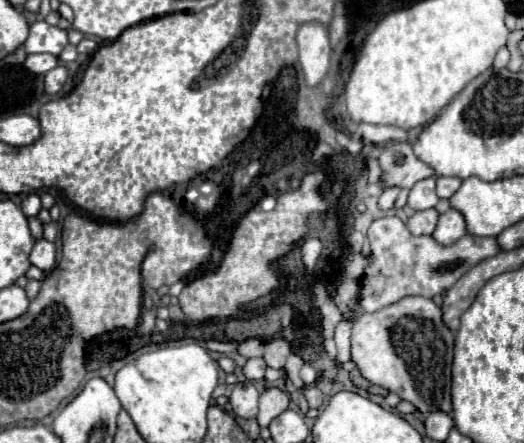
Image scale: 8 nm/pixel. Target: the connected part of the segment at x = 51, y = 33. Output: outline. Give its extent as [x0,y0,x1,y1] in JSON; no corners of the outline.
[24,21,68,57]

